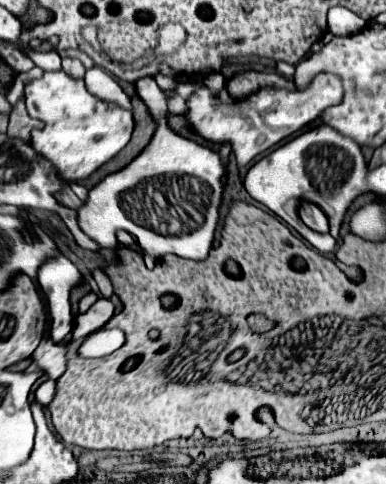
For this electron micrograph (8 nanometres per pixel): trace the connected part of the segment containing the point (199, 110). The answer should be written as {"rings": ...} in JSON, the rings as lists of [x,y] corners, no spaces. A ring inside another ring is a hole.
{"rings":[[[331,73],[317,75],[307,89],[295,87],[295,89],[259,89],[257,93],[235,99],[227,93],[227,89],[221,89],[217,95],[211,93],[207,85],[201,83],[191,97],[187,99],[187,111],[183,113],[187,119],[187,125],[193,133],[203,137],[205,141],[219,141],[229,143],[231,151],[237,157],[239,165],[251,163],[257,155],[271,149],[285,137],[301,131],[309,123],[321,117],[321,113],[333,105],[339,105],[343,101],[343,83],[341,77]]]}

